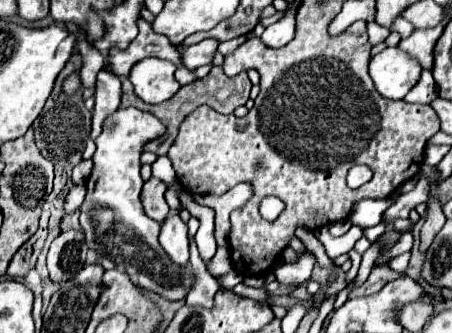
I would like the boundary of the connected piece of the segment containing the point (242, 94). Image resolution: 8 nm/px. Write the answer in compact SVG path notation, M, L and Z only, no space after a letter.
M213 67L207 77L195 79L193 83L183 85L183 87L175 93L175 97L171 97L169 101L165 101L165 103L161 103L161 105L147 105L147 103L143 103L143 101L135 95L131 81L129 81L129 79L123 79L121 107L137 107L137 109L141 109L141 111L147 111L147 113L155 115L159 121L163 121L163 123L167 125L167 133L165 133L163 137L151 141L151 145L147 145L147 151L153 151L153 153L157 153L157 155L165 155L165 153L169 151L169 147L173 145L175 137L177 137L179 125L183 123L183 119L185 119L193 109L197 109L197 107L201 107L201 105L205 103L205 105L209 105L211 109L229 115L229 113L233 113L239 105L245 105L245 103L247 103L249 91L251 91L251 81L249 81L247 73L239 73L239 75L235 75L235 77L227 77L221 67Z

